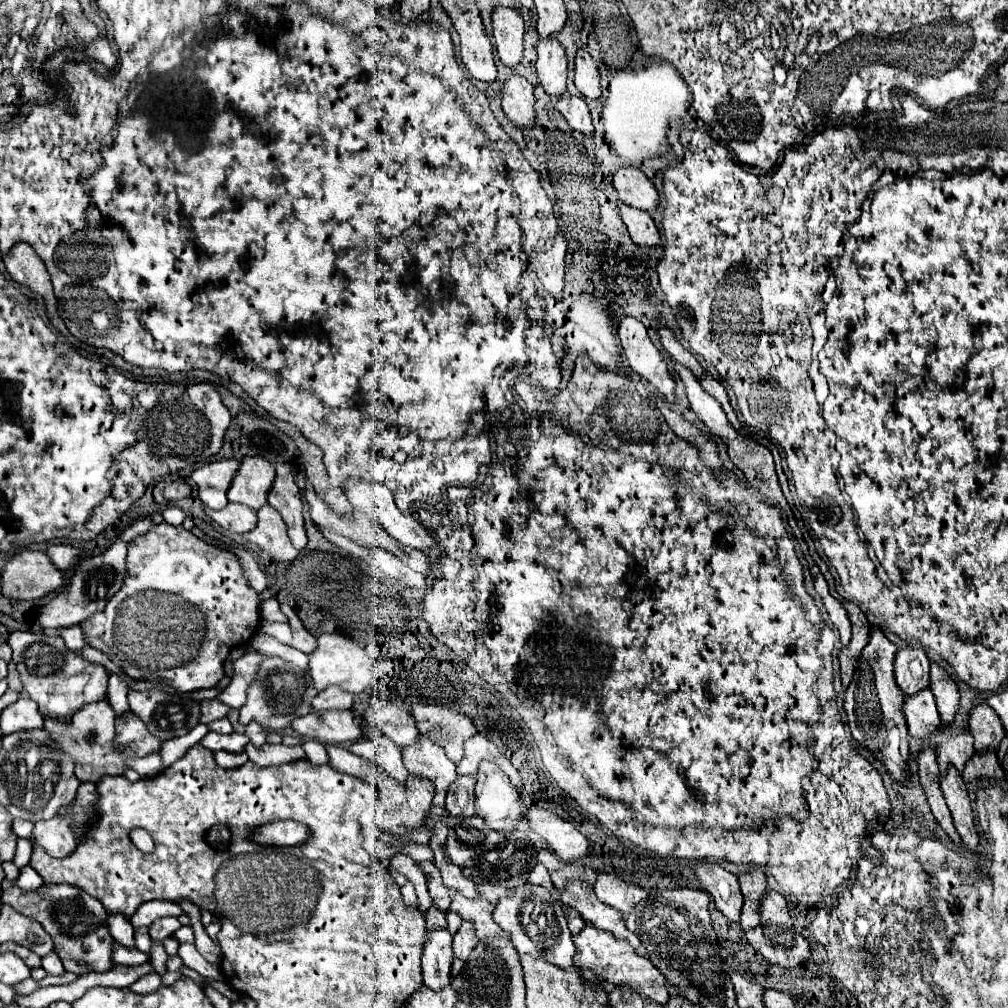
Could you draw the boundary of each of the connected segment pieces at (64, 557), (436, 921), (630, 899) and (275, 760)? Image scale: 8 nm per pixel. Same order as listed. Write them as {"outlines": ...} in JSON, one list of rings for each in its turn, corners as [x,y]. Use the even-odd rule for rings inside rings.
{"outlines":[[[[50,545],[48,547],[48,557],[50,561],[60,569],[60,571],[68,571],[74,561],[80,557],[80,549],[78,547],[72,547],[72,545]]],[[[432,905],[426,913],[426,925],[428,925],[428,931],[436,927],[446,927],[446,915],[440,909],[436,909],[436,905]]],[[[598,873],[594,891],[602,903],[616,907],[622,913],[630,913],[630,909],[634,909],[640,901],[644,901],[648,897],[646,889],[626,883],[622,879],[618,879],[614,875],[606,875],[606,873]]],[[[248,743],[245,747],[245,753],[250,761],[254,761],[260,767],[268,767],[268,765],[282,765],[288,761],[296,761],[304,757],[304,751],[300,745],[296,747],[286,747],[286,745],[262,745],[260,749],[254,749],[254,745]]]]}

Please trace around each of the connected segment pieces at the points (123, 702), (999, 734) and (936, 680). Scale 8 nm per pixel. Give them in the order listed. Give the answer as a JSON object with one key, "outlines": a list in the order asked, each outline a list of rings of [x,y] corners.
{"outlines":[[[[110,675],[108,689],[106,689],[106,701],[112,705],[116,715],[120,715],[120,713],[124,713],[128,709],[126,695],[128,695],[126,681],[122,677],[118,677],[118,675]]],[[[986,703],[976,705],[970,711],[970,715],[968,715],[968,729],[974,735],[974,749],[976,749],[976,753],[998,749],[998,743],[1006,735],[1004,727],[1000,725],[1000,717],[996,717],[996,713],[992,713],[992,709]]],[[[938,663],[930,665],[930,689],[936,697],[936,705],[942,721],[952,723],[954,713],[958,711],[958,685]]]]}

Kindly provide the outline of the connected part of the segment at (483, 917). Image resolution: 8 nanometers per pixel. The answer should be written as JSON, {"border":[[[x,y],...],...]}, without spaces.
{"border":[[[454,893],[448,911],[458,913],[464,921],[472,921],[474,927],[476,927],[476,935],[480,937],[480,941],[488,941],[488,939],[494,937],[494,935],[508,937],[508,935],[494,923],[494,919],[492,919],[494,905],[490,905],[490,903],[488,903],[486,899],[482,899],[482,897],[470,899],[470,897],[464,897],[464,895],[460,895],[460,893]]]}

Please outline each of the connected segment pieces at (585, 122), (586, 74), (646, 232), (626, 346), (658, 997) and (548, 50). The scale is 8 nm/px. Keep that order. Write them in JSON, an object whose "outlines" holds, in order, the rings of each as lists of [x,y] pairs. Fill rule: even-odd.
{"outlines":[[[[566,95],[564,99],[556,101],[556,109],[566,117],[566,121],[572,129],[582,131],[584,135],[590,135],[594,131],[592,121],[590,121],[590,111],[588,111],[588,105],[584,99]]],[[[578,49],[576,59],[574,59],[574,85],[588,99],[600,97],[598,67],[596,67],[594,59],[590,57],[590,53],[584,49]]],[[[618,203],[618,211],[620,211],[620,217],[622,217],[624,225],[628,227],[628,233],[636,245],[642,245],[642,247],[660,245],[658,229],[648,211],[632,209],[630,205],[624,205],[624,203]]],[[[622,317],[618,321],[618,337],[630,367],[648,379],[668,401],[674,401],[674,379],[668,373],[664,357],[650,341],[646,327],[634,317]]],[[[586,925],[578,935],[574,935],[574,967],[584,971],[592,971],[598,979],[612,983],[612,985],[632,985],[634,989],[648,989],[648,999],[654,999],[656,1003],[668,1001],[668,989],[666,989],[666,977],[652,965],[650,959],[638,955],[626,941],[618,941],[612,933],[596,929],[594,925]]],[[[540,39],[536,43],[536,71],[538,81],[546,89],[548,95],[562,95],[566,91],[566,53],[558,41]]]]}

